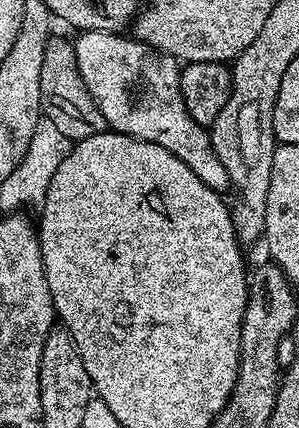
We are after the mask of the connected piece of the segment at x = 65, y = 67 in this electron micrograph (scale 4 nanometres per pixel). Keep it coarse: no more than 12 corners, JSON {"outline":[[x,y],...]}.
{"outline":[[72,39],[43,50],[41,110],[76,142],[110,131]]}

